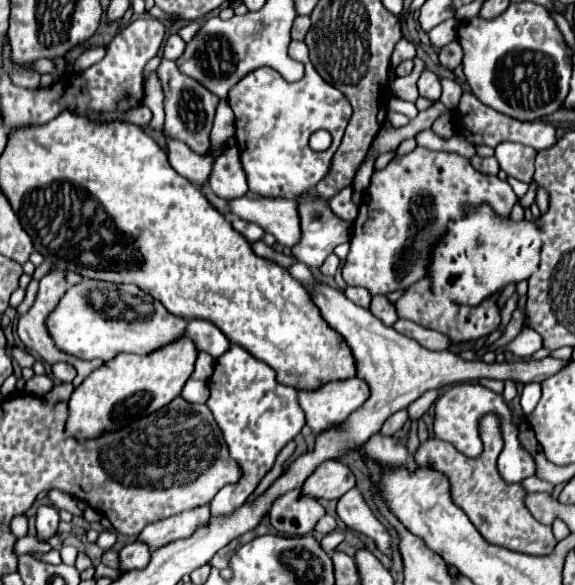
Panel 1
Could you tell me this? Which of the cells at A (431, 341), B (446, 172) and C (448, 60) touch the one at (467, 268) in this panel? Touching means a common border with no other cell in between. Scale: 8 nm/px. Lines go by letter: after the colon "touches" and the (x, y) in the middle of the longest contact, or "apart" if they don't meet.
A: apart
B: touches (458, 223)
C: apart

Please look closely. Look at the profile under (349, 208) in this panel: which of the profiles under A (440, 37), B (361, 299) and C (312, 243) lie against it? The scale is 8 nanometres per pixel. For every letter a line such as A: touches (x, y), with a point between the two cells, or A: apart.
A: apart
B: apart
C: touches (336, 214)

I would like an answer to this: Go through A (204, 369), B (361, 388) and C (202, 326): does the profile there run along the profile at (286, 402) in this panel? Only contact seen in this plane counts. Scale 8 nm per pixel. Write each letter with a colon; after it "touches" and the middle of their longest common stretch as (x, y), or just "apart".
A: touches (213, 371)
B: touches (301, 407)
C: touches (224, 352)

